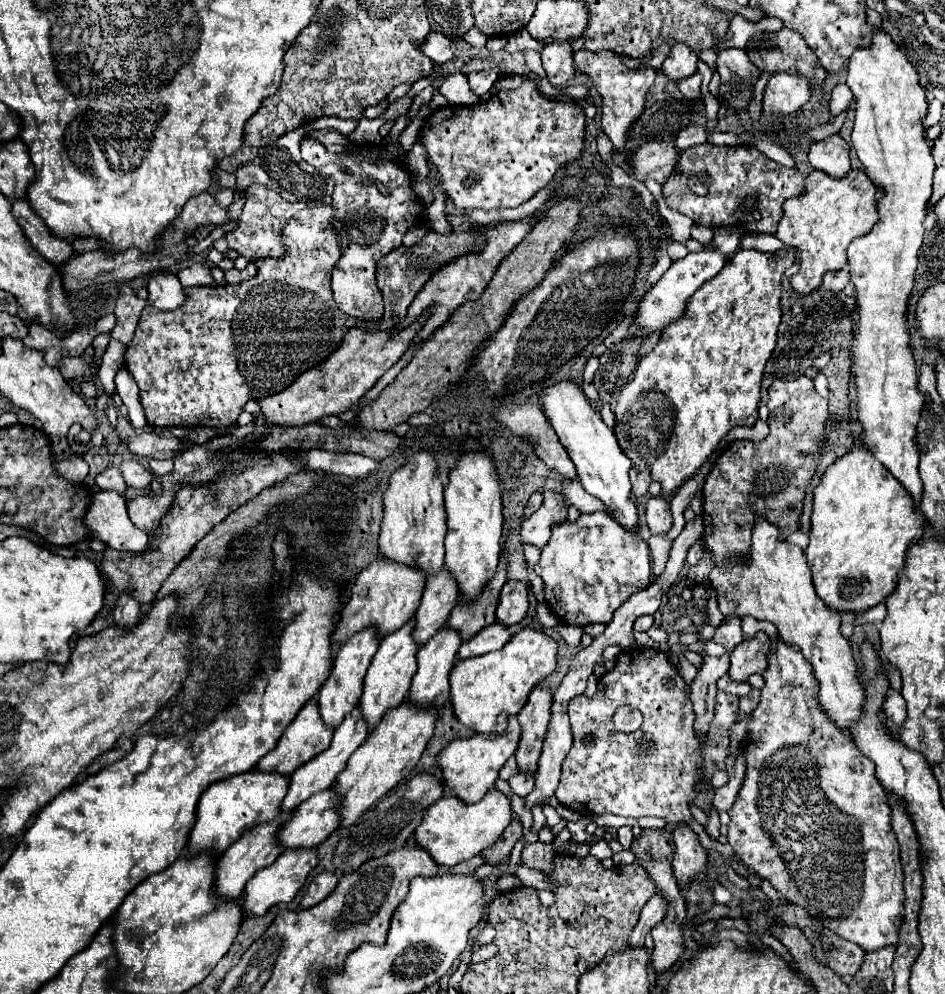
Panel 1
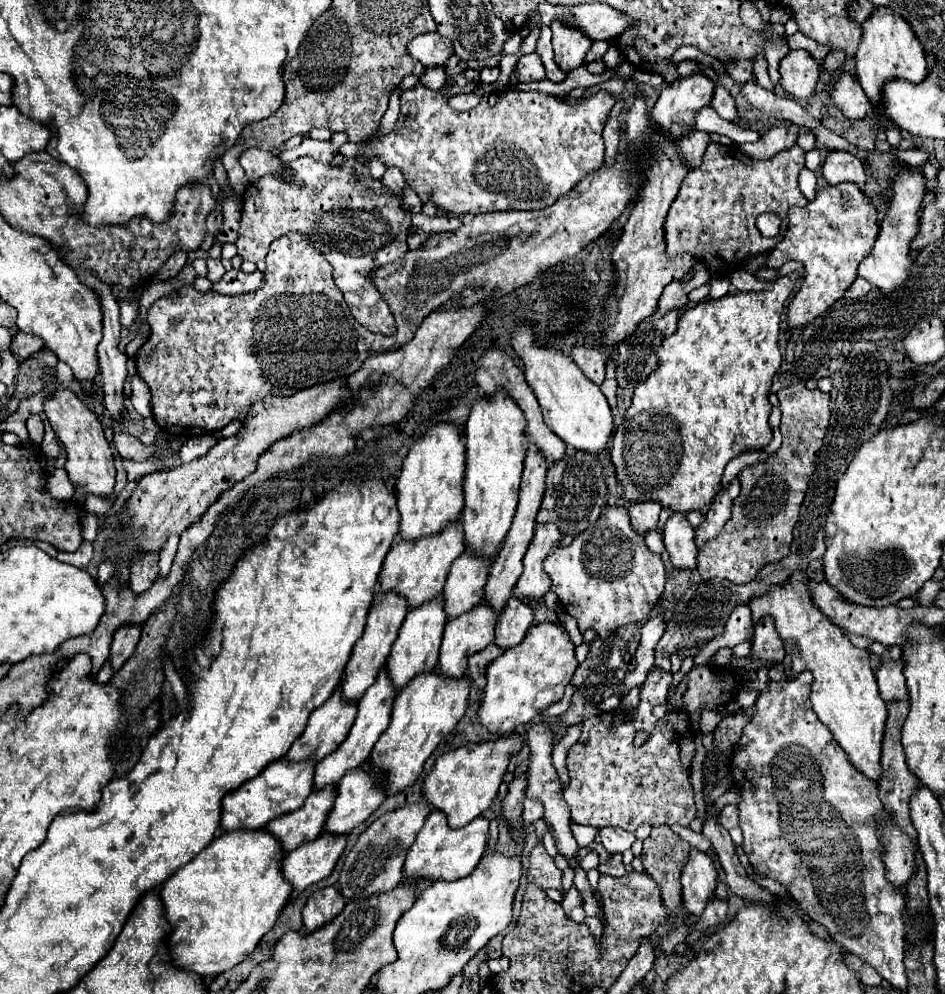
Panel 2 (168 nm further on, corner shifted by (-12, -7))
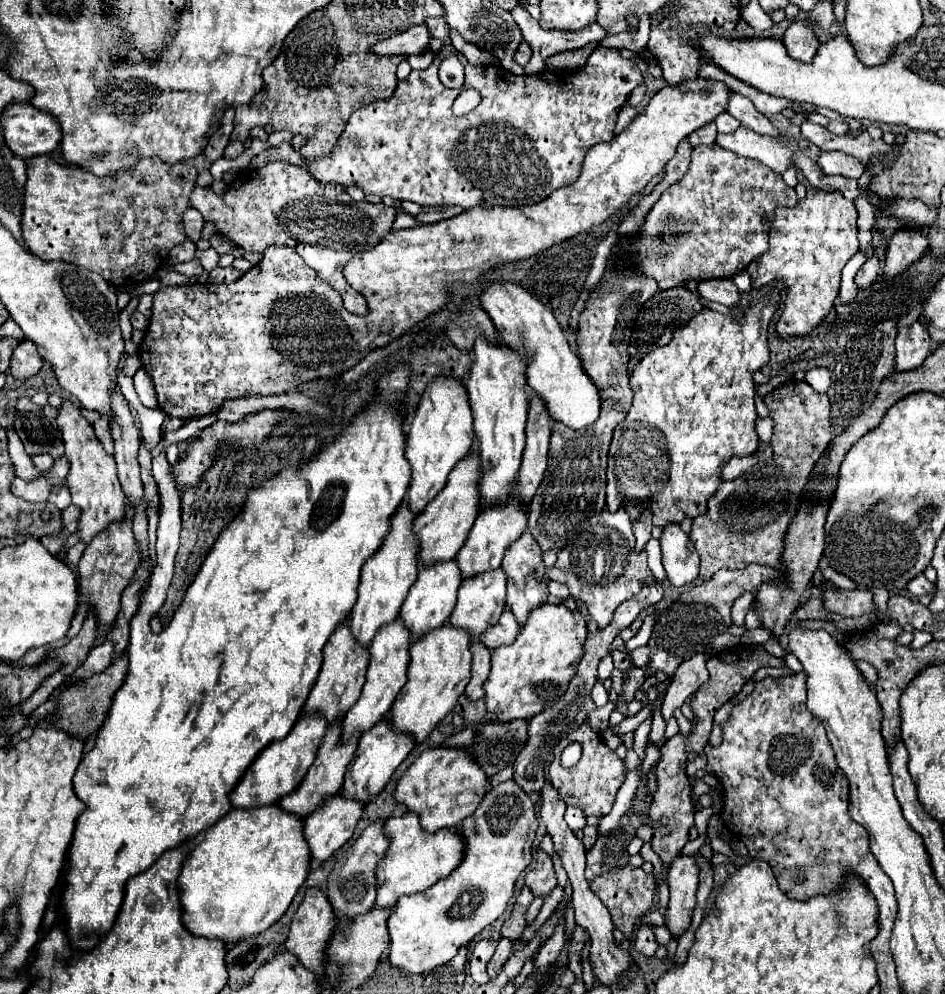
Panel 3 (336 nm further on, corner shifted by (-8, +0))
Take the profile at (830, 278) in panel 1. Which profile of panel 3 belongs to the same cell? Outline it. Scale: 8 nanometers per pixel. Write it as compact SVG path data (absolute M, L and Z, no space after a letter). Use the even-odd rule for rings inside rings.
M872 256L872 258L868 258L868 260L864 262L864 266L858 270L858 274L856 274L856 284L858 284L860 288L870 286L870 284L878 278L878 272L880 272L880 260L878 260L876 256Z

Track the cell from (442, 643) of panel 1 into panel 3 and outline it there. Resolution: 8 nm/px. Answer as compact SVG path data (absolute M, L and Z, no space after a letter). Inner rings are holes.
M502 568L484 572L476 580L464 580L458 588L458 602L450 622L480 636L490 624L496 624L506 608L506 576Z

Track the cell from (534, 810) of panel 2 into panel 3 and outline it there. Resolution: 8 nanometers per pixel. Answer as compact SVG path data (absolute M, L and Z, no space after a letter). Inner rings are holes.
M506 780L490 788L480 806L476 808L476 812L458 826L458 832L466 842L462 864L448 878L438 880L432 888L414 896L400 896L400 900L396 902L394 912L388 918L388 930L392 938L390 964L410 974L422 974L438 966L444 966L454 958L460 946L468 946L474 936L478 936L486 926L490 926L496 918L500 918L502 912L506 910L508 900L514 894L516 878L532 860L532 842L536 830L538 820L534 802L528 794L524 794L524 790L514 780Z

